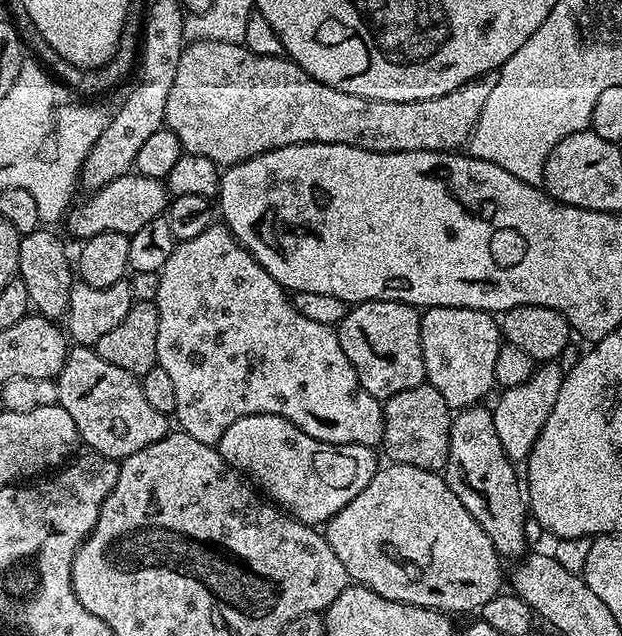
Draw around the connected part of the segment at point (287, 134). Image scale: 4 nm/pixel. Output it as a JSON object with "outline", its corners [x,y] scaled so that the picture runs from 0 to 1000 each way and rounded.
{"outline":[[[307,63],[294,75],[289,86],[289,105],[283,105],[283,124],[277,124],[277,143],[270,143],[270,165],[267,168],[265,201],[273,203],[289,219],[294,236],[315,244],[328,244],[328,250],[341,250],[352,263],[368,263],[405,250],[413,241],[428,241],[432,234],[449,234],[465,228],[487,228],[489,225],[540,225],[542,228],[564,228],[579,231],[585,237],[605,237],[606,241],[641,241],[643,237],[736,237],[754,223],[762,209],[765,193],[772,187],[772,175],[778,175],[778,162],[785,162],[785,149],[791,137],[801,129],[799,113],[780,115],[777,121],[767,121],[764,127],[746,131],[733,137],[733,143],[720,143],[720,149],[707,149],[701,156],[682,156],[680,159],[613,159],[611,156],[585,156],[572,149],[559,149],[553,143],[540,143],[540,137],[527,137],[514,131],[506,121],[497,121],[474,96],[450,90],[420,90],[397,77],[387,68],[367,68],[365,64],[314,64]]]}

